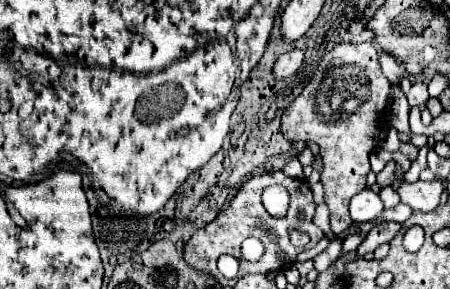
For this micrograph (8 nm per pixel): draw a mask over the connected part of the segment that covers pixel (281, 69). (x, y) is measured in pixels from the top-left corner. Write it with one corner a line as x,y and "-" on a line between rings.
294,48
294,50
286,52
286,54
282,54
282,56
276,60
276,64
274,64
274,76
276,76
276,78
292,76
292,74
300,68
302,58
304,58
304,50
300,50
300,48

